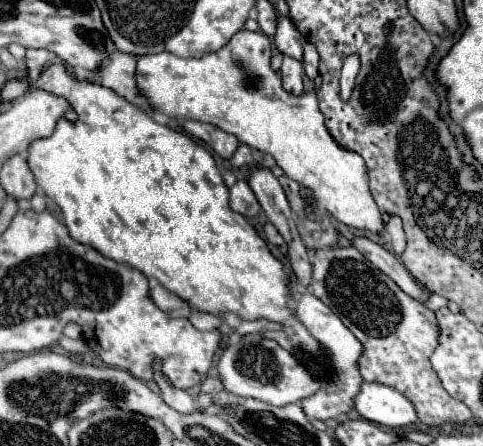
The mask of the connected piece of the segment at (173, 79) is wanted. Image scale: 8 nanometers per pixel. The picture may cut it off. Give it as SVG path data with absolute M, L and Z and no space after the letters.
M241 29L233 35L233 39L221 47L215 53L207 53L199 59L183 59L173 53L157 53L157 55L145 55L137 59L135 69L135 83L137 91L147 99L149 113L163 113L171 119L193 119L201 123L211 123L231 135L235 135L241 143L247 143L253 149L259 149L263 153L269 153L277 165L283 169L283 173L315 191L315 199L319 205L323 205L339 223L345 223L347 227L371 231L371 233L383 233L385 225L381 221L381 211L375 207L375 201L369 193L369 179L367 179L367 167L363 159L351 151L343 151L331 135L327 135L327 127L323 123L323 115L317 105L317 87L313 87L307 95L291 95L281 87L281 75L275 73L269 65L271 61L271 43L267 35L259 31L247 31Z

